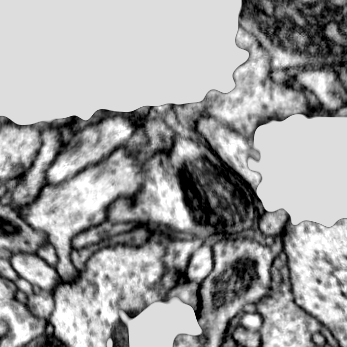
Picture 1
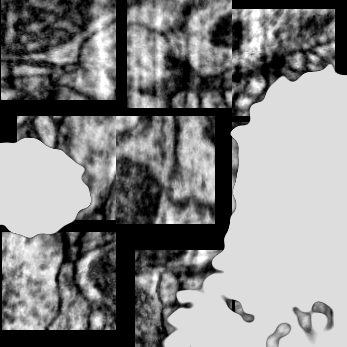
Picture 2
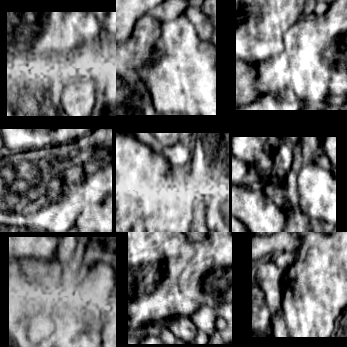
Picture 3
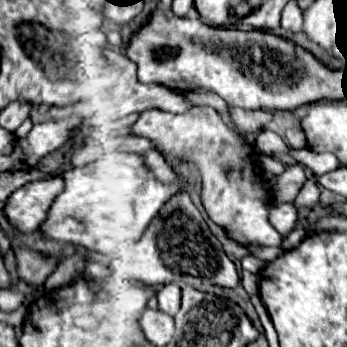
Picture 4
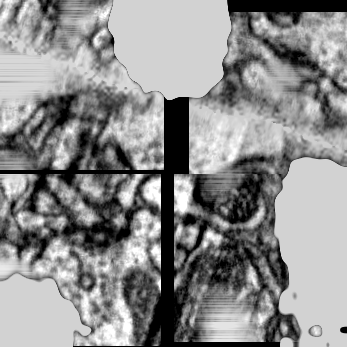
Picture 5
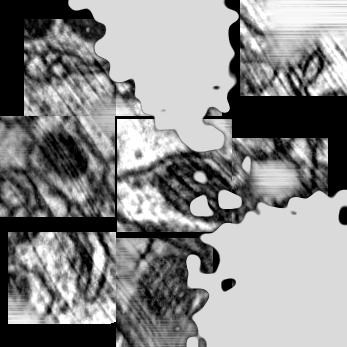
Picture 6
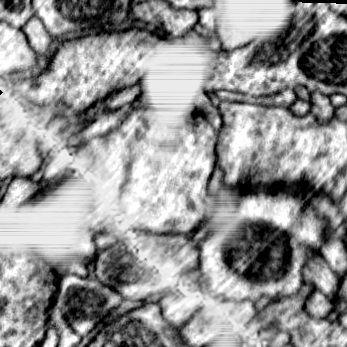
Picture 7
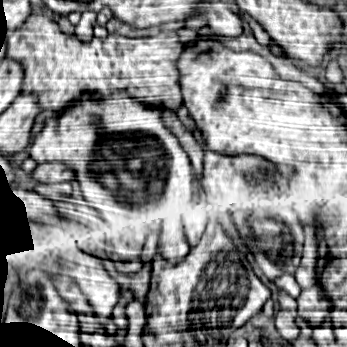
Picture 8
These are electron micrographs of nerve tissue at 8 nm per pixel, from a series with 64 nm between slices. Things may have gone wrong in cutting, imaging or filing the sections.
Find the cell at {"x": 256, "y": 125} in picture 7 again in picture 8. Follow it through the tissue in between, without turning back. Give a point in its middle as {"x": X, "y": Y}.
{"x": 61, "y": 69}

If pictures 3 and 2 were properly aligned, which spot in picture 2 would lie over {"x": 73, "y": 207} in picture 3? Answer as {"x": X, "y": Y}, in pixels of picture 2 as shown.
{"x": 81, "y": 41}

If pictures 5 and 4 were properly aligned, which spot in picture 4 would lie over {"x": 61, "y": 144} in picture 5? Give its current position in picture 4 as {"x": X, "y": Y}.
{"x": 17, "y": 210}

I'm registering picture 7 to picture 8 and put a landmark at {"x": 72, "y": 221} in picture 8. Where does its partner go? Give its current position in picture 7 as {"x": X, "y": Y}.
{"x": 309, "y": 328}

